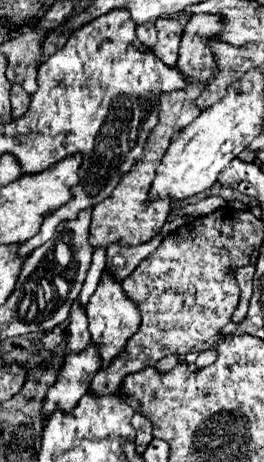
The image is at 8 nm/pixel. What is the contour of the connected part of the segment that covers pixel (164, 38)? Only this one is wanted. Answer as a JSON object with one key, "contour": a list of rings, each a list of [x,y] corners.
{"contour":[[[169,16],[157,18],[155,26],[157,26],[157,32],[159,32],[159,40],[157,40],[153,52],[167,66],[175,66],[177,64],[177,52],[179,52],[183,26],[181,26],[181,22],[177,18],[169,18]]]}

